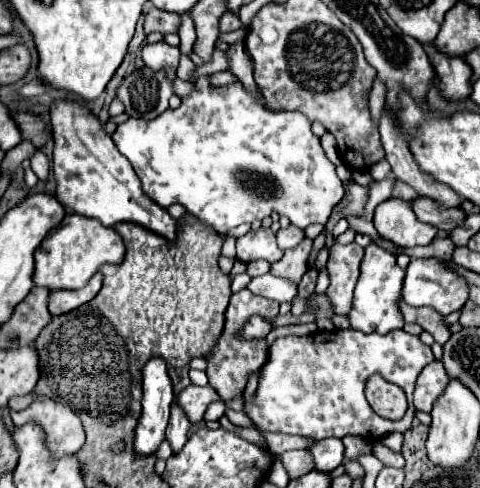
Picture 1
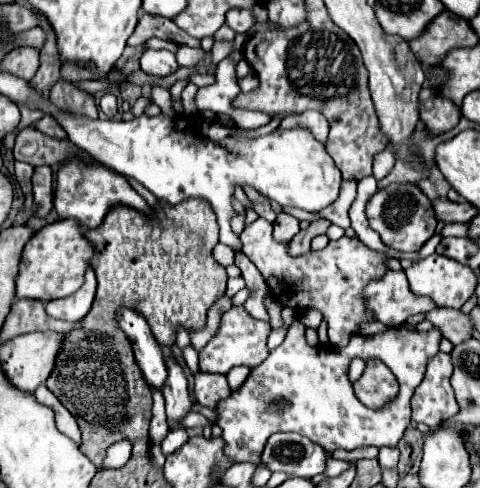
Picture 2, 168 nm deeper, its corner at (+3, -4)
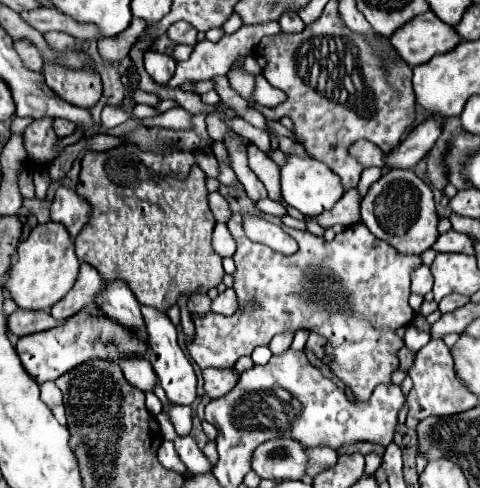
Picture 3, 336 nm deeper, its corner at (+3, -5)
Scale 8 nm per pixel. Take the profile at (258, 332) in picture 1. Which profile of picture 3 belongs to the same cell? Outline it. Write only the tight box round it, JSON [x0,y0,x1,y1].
[188,185,420,401]

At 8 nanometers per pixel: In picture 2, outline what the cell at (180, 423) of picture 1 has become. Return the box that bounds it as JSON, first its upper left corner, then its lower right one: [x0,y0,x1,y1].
[162,346,192,428]

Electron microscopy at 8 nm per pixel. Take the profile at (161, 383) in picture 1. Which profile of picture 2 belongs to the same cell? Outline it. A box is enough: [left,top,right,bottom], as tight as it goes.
[116,308,168,388]

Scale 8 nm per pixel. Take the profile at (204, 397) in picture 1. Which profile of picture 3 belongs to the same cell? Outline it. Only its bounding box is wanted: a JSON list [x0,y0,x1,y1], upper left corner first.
[204,369,238,399]

